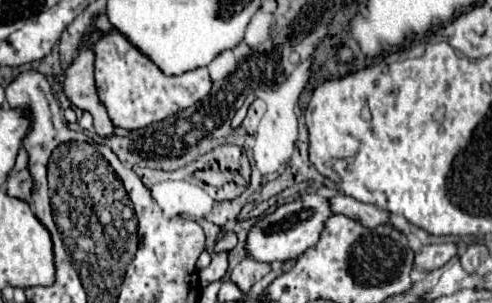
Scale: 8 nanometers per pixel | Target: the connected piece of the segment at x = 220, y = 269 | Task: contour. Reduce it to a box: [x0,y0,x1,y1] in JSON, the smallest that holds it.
[199,253,227,287]

